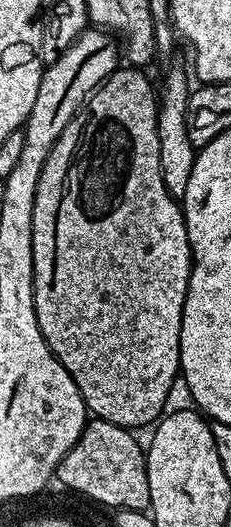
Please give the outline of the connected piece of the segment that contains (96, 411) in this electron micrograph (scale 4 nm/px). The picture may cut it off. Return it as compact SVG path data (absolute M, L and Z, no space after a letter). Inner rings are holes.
M128 65L114 71L85 100L84 107L69 122L67 129L63 129L63 133L57 138L47 157L47 165L43 165L43 173L39 173L39 189L35 189L35 221L33 222L35 317L39 317L39 329L43 329L43 337L51 353L55 353L63 369L71 373L85 402L86 412L103 421L111 421L111 425L130 429L145 426L148 428L156 424L166 410L165 402L173 391L173 382L178 382L181 374L179 337L183 325L183 305L187 297L189 274L193 268L193 254L187 237L185 212L182 204L173 199L171 193L167 193L167 185L163 185L163 169L159 169L159 133L157 132L159 95L155 90L155 83L152 83L145 74L144 70Z

